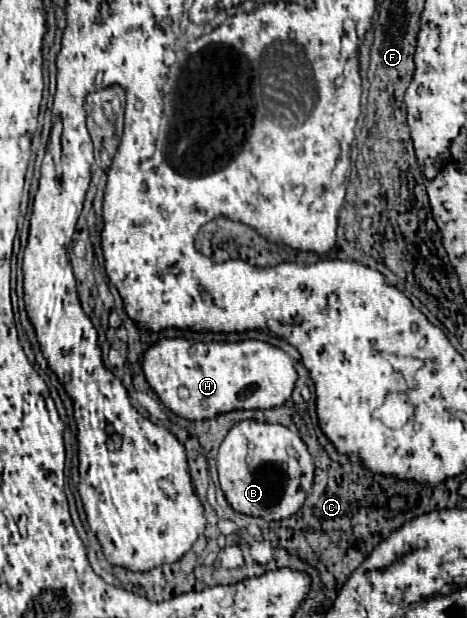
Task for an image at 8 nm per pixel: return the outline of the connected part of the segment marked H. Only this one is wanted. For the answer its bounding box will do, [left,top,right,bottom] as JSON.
[143,339,297,421]

